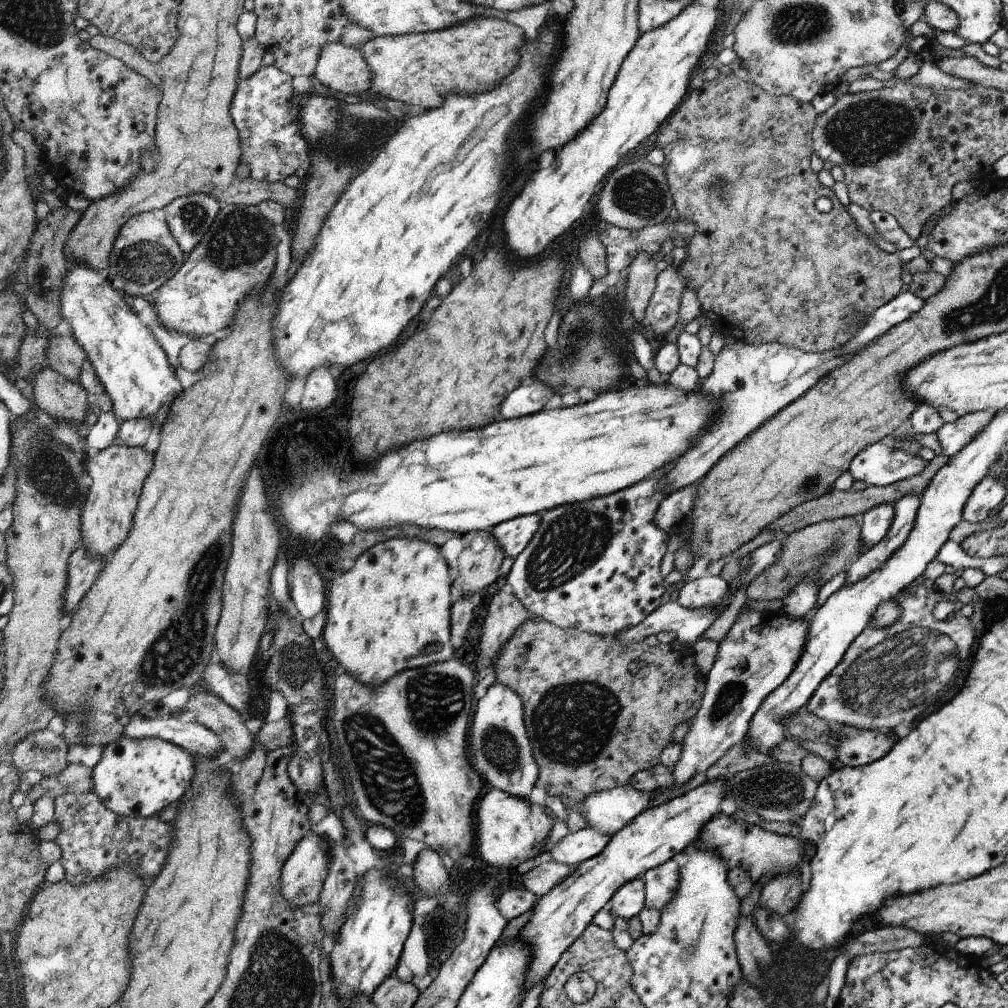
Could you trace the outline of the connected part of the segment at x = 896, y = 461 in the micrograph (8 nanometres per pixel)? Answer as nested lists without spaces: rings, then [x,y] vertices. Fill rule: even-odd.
[[[878,441],[856,454],[849,464],[848,472],[854,481],[860,480],[868,486],[883,487],[920,474],[926,464],[928,462],[920,456],[910,456]]]

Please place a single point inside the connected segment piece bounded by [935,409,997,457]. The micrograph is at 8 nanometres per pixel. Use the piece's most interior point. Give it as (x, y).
(953, 436)

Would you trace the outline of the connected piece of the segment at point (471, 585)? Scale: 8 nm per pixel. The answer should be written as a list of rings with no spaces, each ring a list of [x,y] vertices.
[[[492,528],[472,532],[468,536],[484,538],[484,548],[474,550],[466,547],[458,557],[458,568],[460,570],[460,592],[461,596],[474,596],[498,578],[500,564],[505,558],[504,548],[500,548],[498,540],[492,536]]]

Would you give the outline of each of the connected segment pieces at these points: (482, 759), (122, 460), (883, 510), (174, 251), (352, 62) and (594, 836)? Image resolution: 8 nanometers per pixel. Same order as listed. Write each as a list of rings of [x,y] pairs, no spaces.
[[[496,681],[474,706],[467,751],[471,766],[482,776],[488,788],[504,790],[512,796],[529,800],[540,770],[528,740],[523,712],[521,696]]]
[[[114,442],[109,448],[99,450],[94,458],[88,458],[88,476],[92,478],[87,503],[83,506],[81,545],[86,548],[86,556],[110,558],[128,535],[135,524],[135,512],[138,510],[139,496],[154,466],[155,456],[144,448],[122,446]]]
[[[892,502],[892,504],[874,506],[859,517],[863,542],[860,553],[870,550],[874,544],[878,544],[884,538],[894,520],[894,515],[894,502]]]
[[[148,211],[132,216],[124,223],[115,240],[108,270],[114,272],[112,282],[117,282],[128,296],[151,299],[152,295],[179,271],[183,260],[183,249],[175,236],[172,236],[167,221],[156,218],[154,212]]]
[[[330,44],[324,48],[315,77],[326,88],[343,94],[360,95],[370,91],[372,72],[361,49]]]
[[[586,826],[577,832],[569,831],[567,836],[552,846],[550,853],[557,863],[576,866],[601,854],[610,840],[612,836],[600,834],[598,830]]]

